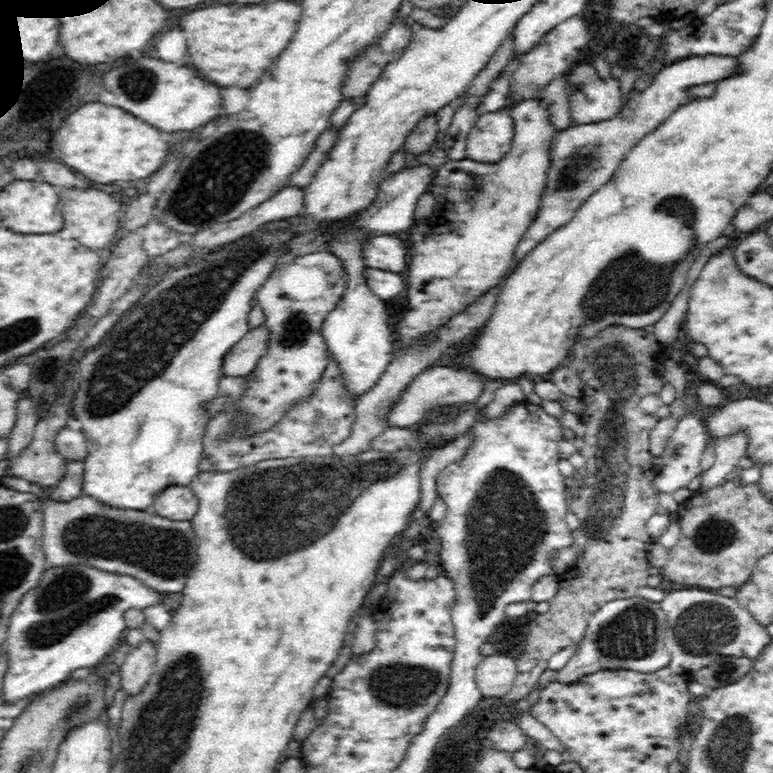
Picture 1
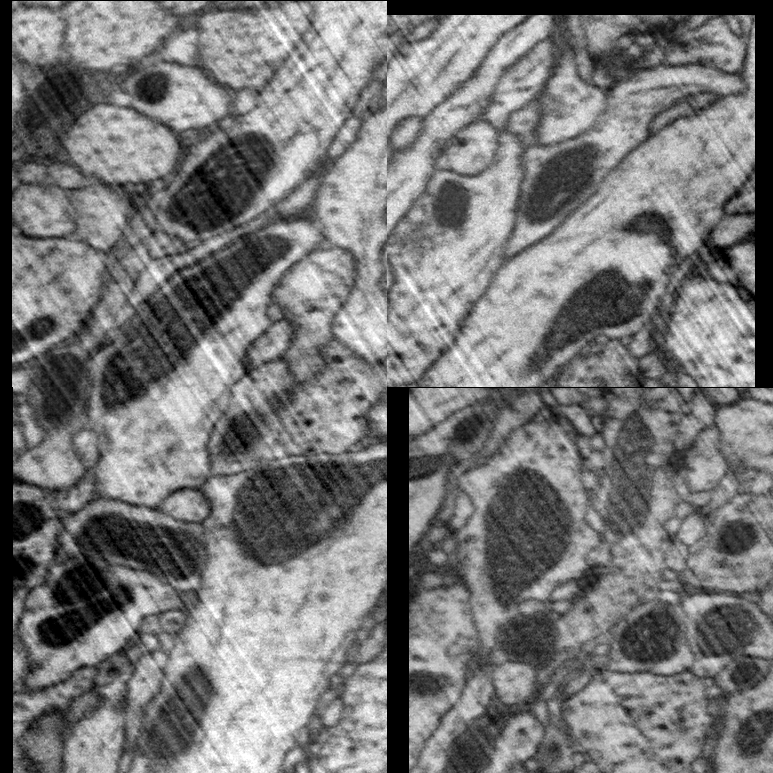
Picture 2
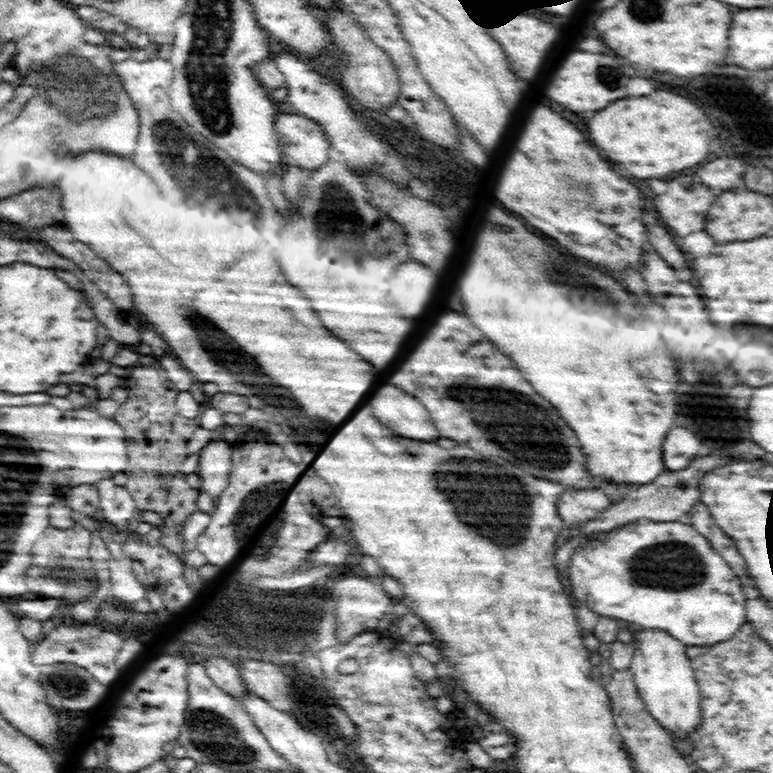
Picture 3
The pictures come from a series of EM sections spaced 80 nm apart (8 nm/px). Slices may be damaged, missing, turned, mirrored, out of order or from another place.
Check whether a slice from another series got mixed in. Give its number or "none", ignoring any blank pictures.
none

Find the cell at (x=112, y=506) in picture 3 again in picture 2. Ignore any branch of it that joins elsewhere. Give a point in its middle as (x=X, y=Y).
(x=706, y=466)

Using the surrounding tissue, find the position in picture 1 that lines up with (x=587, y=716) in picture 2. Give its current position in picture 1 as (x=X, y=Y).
(x=565, y=715)

